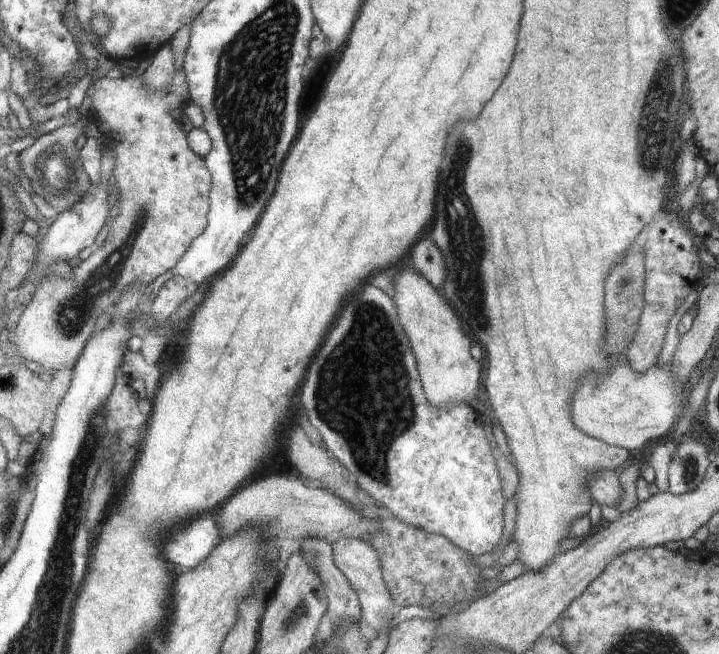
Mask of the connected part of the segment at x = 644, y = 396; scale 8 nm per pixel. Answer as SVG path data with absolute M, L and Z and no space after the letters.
M672 362L650 368L644 374L632 370L630 364L612 366L606 374L586 374L578 382L576 394L572 398L572 409L576 426L609 446L620 446L638 452L646 442L666 436L684 418L691 387L687 391L678 390L672 376Z

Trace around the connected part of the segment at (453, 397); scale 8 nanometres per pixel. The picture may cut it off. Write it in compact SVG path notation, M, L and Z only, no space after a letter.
M404 268L398 272L391 272L394 277L394 306L400 318L400 324L408 336L408 342L420 376L421 386L427 398L436 408L446 404L466 404L476 406L477 394L480 388L480 364L470 354L470 340L462 334L458 318L448 302L412 268Z

